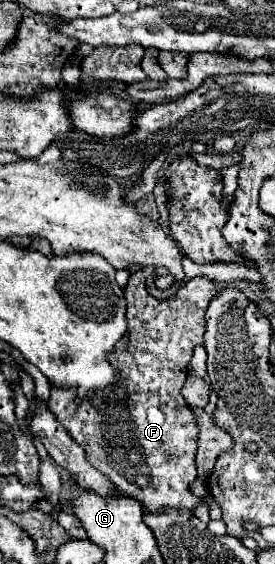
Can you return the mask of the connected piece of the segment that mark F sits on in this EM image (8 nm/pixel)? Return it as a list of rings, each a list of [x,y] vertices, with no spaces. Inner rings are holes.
[[[147,266],[130,276],[124,296],[128,302],[128,332],[130,346],[126,352],[112,352],[110,364],[118,370],[120,382],[114,390],[104,390],[102,394],[90,394],[86,402],[74,402],[74,390],[52,390],[48,400],[50,410],[58,422],[70,432],[70,436],[86,450],[88,462],[100,470],[120,492],[136,498],[144,504],[146,512],[156,514],[158,510],[194,510],[200,504],[200,498],[190,492],[192,482],[198,478],[196,472],[196,442],[200,426],[196,422],[194,410],[186,406],[180,390],[186,380],[186,366],[190,364],[192,350],[204,342],[204,312],[210,300],[216,296],[216,286],[208,278],[192,278],[180,284],[178,292],[168,300],[156,300],[146,290],[147,278],[156,268]]]

